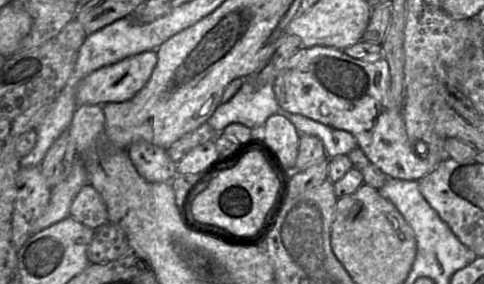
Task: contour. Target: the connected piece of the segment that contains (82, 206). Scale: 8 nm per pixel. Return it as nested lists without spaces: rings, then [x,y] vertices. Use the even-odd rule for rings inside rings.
[[[90,184],[83,186],[72,201],[70,216],[93,230],[108,222],[106,204]]]

